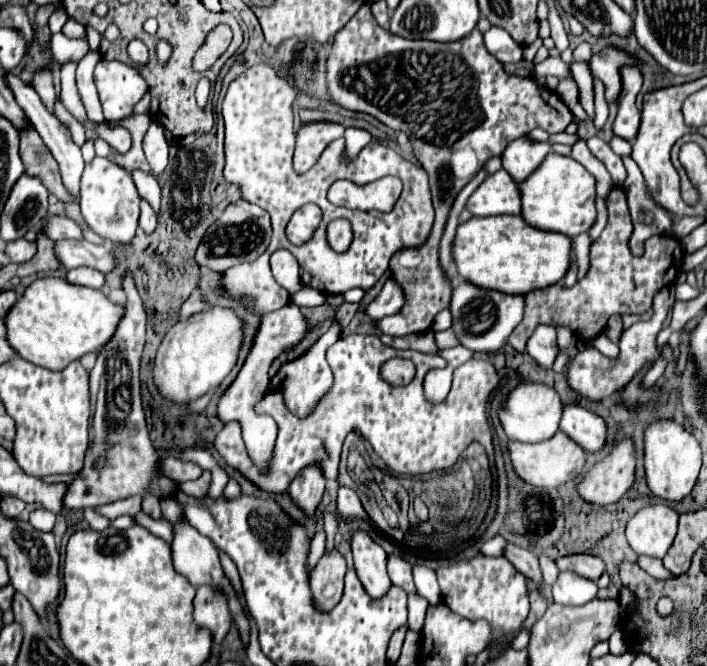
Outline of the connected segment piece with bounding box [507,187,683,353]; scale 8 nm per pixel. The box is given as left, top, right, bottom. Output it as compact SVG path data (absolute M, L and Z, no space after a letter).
M615 187L607 199L609 221L597 241L591 245L591 267L585 279L575 287L563 289L561 285L551 285L545 289L533 289L525 295L525 317L523 323L511 333L509 345L517 353L525 353L527 339L537 329L537 325L569 327L581 341L593 341L607 325L611 315L641 315L651 309L651 299L655 291L669 285L681 265L681 245L673 237L651 237L643 245L643 255L637 257L629 249L629 239L633 233L625 193Z

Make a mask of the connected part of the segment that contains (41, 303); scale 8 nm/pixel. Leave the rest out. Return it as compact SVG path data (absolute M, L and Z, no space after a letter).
M41 277L7 311L5 339L21 359L49 371L61 371L81 355L103 347L111 339L121 315L123 307L111 303L97 289L71 285L59 277Z

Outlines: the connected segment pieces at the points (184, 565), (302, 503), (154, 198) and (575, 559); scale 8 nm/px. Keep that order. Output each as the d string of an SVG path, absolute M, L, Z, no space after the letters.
M181 521L175 527L175 537L173 537L173 543L171 543L171 551L173 551L173 565L175 569L187 577L187 581L193 585L193 587L203 587L203 585L209 585L213 587L215 591L223 593L225 599L227 599L227 605L229 605L229 611L231 611L231 619L233 619L233 625L237 627L239 631L239 637L243 641L243 645L247 647L249 645L249 635L251 635L251 623L249 623L249 617L247 613L243 611L241 607L241 601L231 585L231 581L227 579L221 563L219 563L219 555L217 555L217 547L211 543L211 539L207 539L205 535L201 535L195 527L191 527L187 521Z
M307 467L307 471L301 471L293 483L289 485L289 497L291 501L307 515L311 517L317 511L317 505L321 501L325 489L325 479L315 471L315 467Z
M135 169L131 175L133 175L133 181L135 181L135 187L137 187L139 195L141 195L143 199L147 199L155 211L159 211L161 187L157 185L157 179L155 179L153 175L141 171L141 169Z
M567 555L557 559L557 567L561 571L575 571L579 575L583 575L585 579L597 581L601 577L601 573L605 571L605 563L595 557L595 555Z

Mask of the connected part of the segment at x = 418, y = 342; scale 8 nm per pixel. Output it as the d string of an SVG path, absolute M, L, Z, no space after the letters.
M435 331L407 335L407 337L381 335L381 341L387 347L393 347L393 349L415 349L415 351L421 351L421 353L427 353L427 355L437 355L439 353L439 347L435 343Z

